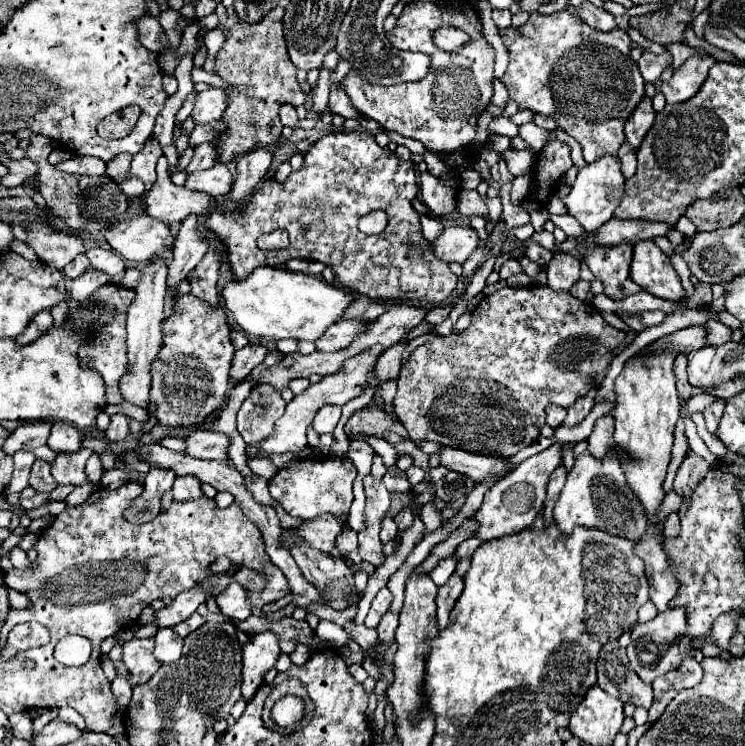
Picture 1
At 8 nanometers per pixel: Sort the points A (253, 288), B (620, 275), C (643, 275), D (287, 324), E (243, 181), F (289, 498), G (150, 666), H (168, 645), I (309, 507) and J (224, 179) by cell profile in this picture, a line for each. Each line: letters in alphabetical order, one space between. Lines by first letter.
A D
B
C
E
F I
G
H
J

